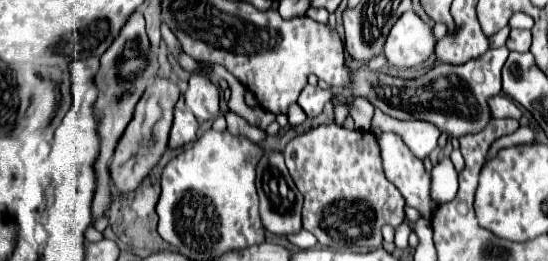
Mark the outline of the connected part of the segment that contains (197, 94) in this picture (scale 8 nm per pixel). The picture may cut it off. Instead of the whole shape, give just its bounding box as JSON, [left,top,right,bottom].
[185,73,219,123]

